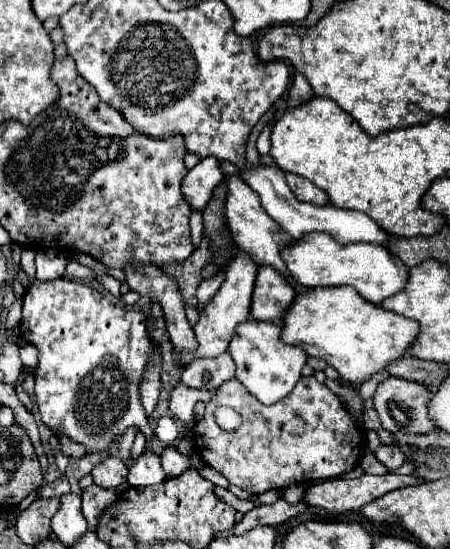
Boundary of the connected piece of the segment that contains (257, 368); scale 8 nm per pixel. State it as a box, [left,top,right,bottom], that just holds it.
[229,321,307,405]

